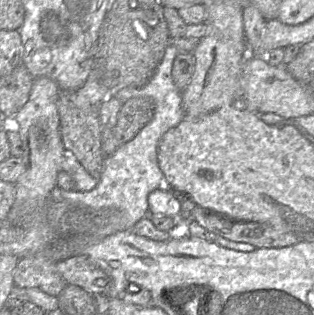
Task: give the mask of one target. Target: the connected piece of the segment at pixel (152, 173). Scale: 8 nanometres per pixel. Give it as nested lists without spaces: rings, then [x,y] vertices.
[[[168,45],[163,59],[158,65],[154,75],[145,85],[142,87],[124,87],[113,93],[122,103],[133,97],[149,97],[153,99],[155,103],[155,113],[151,121],[147,123],[132,140],[119,146],[113,154],[104,158],[103,170],[97,186],[88,192],[66,191],[55,187],[51,192],[51,200],[55,202],[68,201],[74,205],[87,206],[95,210],[106,208],[117,209],[126,215],[125,230],[132,230],[135,234],[154,241],[163,242],[177,234],[157,229],[151,220],[145,218],[145,213],[149,210],[148,195],[164,185],[164,175],[159,167],[157,159],[158,143],[169,129],[178,125],[184,119],[181,96],[182,91],[175,86],[172,78],[172,64],[179,53],[180,51],[175,46]]]

